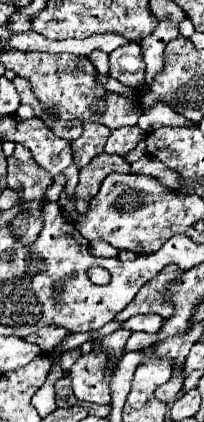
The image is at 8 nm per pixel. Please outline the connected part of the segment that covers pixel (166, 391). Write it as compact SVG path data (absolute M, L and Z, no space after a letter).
M173 375L169 383L165 383L165 385L161 385L161 387L155 389L155 397L161 403L165 403L165 405L169 405L169 403L173 405L175 399L177 399L177 393L181 389L181 385L183 385L183 375Z

